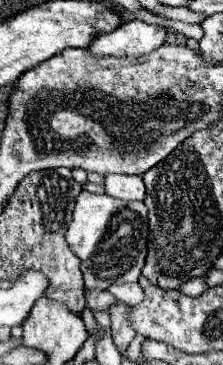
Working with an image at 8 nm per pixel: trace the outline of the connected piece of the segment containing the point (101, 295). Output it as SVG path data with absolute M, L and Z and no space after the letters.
M86 292L86 306L90 310L108 310L110 292Z

